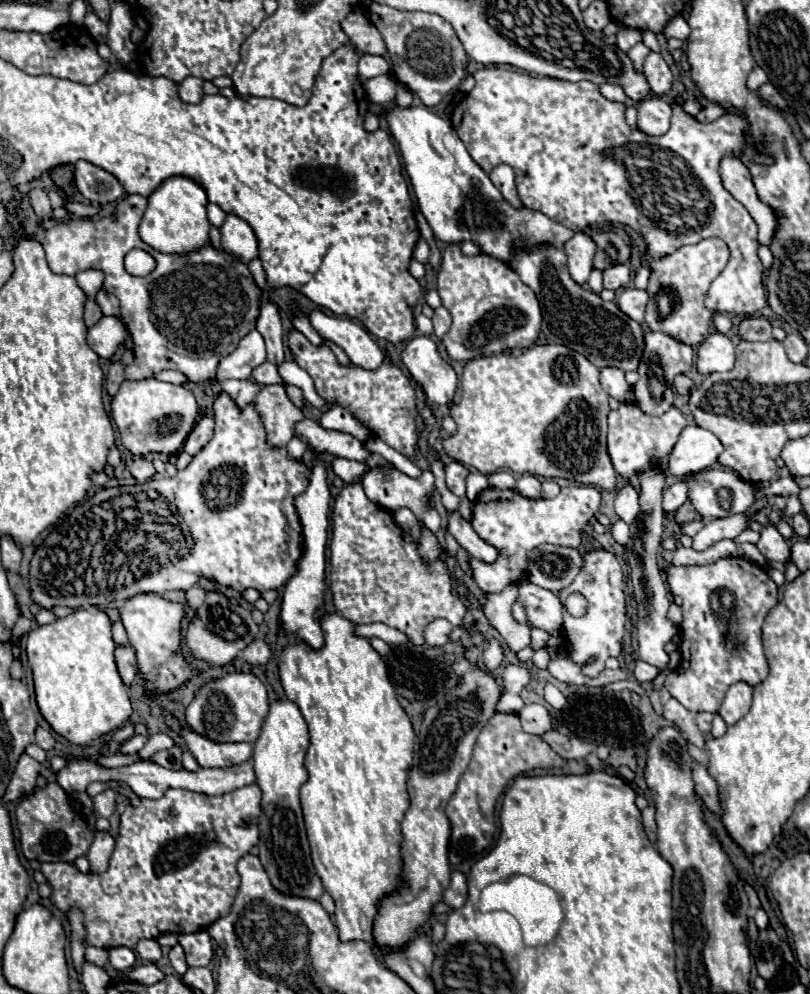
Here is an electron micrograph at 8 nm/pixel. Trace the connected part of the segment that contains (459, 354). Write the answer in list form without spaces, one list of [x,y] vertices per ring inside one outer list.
[[[448,245],[442,253],[438,293],[452,313],[452,329],[442,339],[452,359],[476,359],[504,349],[530,347],[538,339],[542,313],[534,291],[520,281],[516,271],[490,255],[466,257],[458,245]]]

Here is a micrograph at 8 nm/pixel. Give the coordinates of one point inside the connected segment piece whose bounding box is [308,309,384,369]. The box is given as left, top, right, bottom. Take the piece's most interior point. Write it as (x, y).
(352, 338)

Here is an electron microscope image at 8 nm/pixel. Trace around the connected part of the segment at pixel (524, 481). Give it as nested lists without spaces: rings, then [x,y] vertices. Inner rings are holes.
[[[522,475],[516,481],[516,493],[522,497],[540,497],[540,481],[534,475]]]

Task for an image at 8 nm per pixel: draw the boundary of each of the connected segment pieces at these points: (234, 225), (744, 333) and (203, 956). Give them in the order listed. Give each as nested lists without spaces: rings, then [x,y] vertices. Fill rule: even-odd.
[[[226,215],[224,225],[220,227],[220,233],[222,233],[222,239],[220,239],[222,249],[232,257],[236,257],[238,261],[250,263],[252,259],[258,257],[256,235],[244,219],[236,215]]]
[[[746,317],[738,325],[738,335],[744,341],[770,341],[772,325],[764,317]]]
[[[198,931],[192,935],[180,935],[178,943],[186,951],[186,961],[190,967],[206,967],[212,959],[212,943],[206,931]]]

